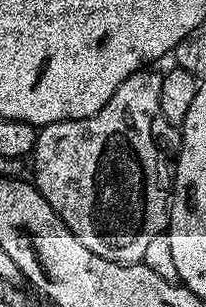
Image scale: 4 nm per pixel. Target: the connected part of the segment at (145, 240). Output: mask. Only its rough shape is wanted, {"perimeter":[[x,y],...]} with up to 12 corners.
{"perimeter":[[163,72],[39,128],[39,193],[93,254],[169,224]]}

